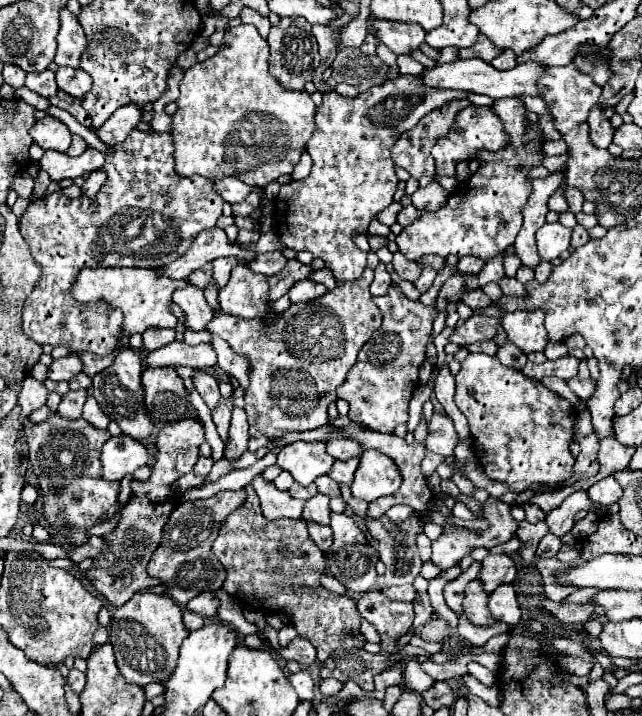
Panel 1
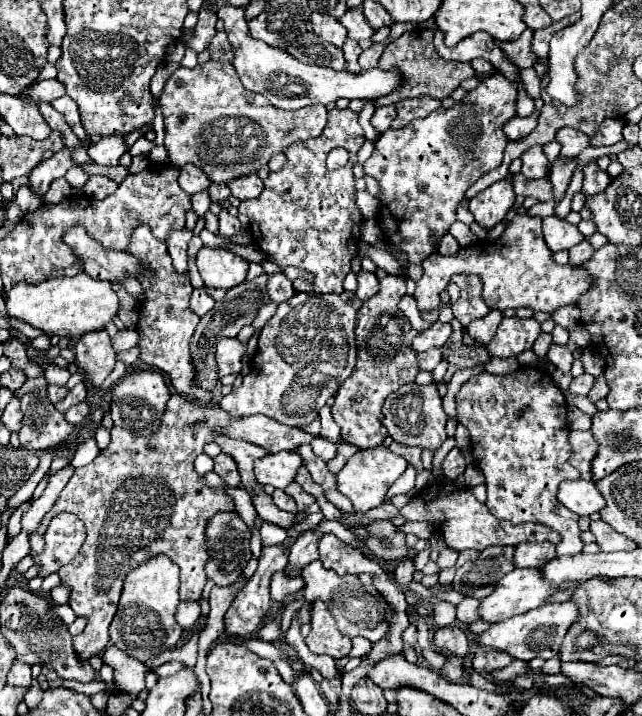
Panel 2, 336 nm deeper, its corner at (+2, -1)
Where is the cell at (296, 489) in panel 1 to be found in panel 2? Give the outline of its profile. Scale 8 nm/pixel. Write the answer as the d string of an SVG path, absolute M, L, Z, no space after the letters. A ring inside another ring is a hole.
M275 489L275 493L273 493L273 501L275 501L275 505L277 505L279 509L297 515L297 509L295 509L295 501L293 501L293 497L289 497L283 489Z

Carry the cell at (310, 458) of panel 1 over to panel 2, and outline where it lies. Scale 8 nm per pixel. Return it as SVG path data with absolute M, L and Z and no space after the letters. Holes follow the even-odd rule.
M279 451L255 461L255 477L261 485L273 485L285 489L295 481L295 475L303 467L303 457L295 451Z

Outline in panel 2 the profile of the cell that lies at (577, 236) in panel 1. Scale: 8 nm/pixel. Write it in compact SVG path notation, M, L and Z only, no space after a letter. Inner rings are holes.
M583 239L579 245L575 245L575 247L569 249L569 263L575 265L575 267L579 267L579 265L583 265L593 255L593 251L595 251L593 245L587 239Z

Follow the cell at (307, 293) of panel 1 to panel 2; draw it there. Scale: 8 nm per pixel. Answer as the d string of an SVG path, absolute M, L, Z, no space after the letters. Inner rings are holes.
M277 273L277 275L269 277L269 297L271 297L271 301L281 303L281 301L291 299L295 293L297 291L293 289L293 283L285 277L285 273Z

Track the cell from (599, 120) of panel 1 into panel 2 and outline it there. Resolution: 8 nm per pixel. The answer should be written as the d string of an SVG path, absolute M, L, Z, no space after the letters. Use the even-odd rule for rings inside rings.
M589 161L589 163L585 165L583 177L585 177L585 179L583 179L583 191L585 191L587 195L601 193L601 191L609 185L609 181L611 181L611 177L607 175L607 171L603 171L603 169L597 167L597 161Z

